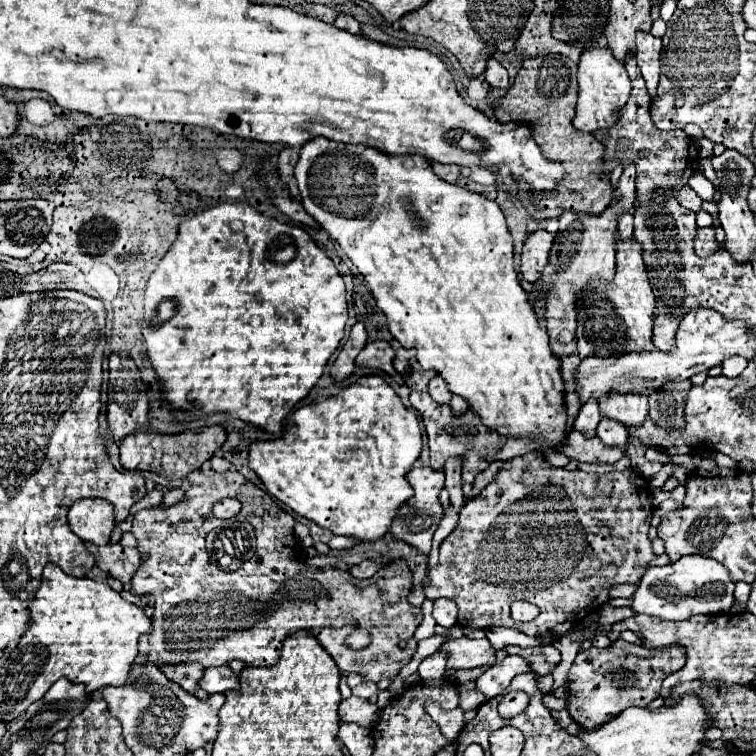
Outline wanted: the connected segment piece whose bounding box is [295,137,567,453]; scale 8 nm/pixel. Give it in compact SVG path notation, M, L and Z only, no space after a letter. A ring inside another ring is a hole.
M315 137L307 141L301 147L299 153L299 163L295 165L295 179L299 183L301 191L301 203L305 211L329 233L331 239L335 239L341 249L347 253L347 257L353 261L353 265L361 271L365 277L367 287L371 289L377 307L385 313L387 325L391 335L405 347L405 349L417 349L417 361L421 363L423 369L433 369L437 371L443 381L447 383L449 391L463 397L469 403L469 409L475 411L481 421L491 429L497 431L503 437L513 437L513 439L531 439L539 443L539 451L543 449L557 449L563 447L567 441L565 433L565 423L567 423L567 413L565 413L565 385L561 377L561 361L553 355L549 347L549 335L547 335L547 323L543 323L541 317L535 315L533 305L527 299L527 293L521 289L517 281L517 273L513 267L513 239L507 231L507 223L503 217L503 211L495 201L485 199L483 195L471 193L459 185L451 185L443 179L439 179L429 161L419 155L377 155L375 149L367 145L343 145L337 141L329 141L325 137Z

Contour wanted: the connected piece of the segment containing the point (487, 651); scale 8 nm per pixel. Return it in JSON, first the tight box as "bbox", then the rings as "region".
{"bbox":[443,639,495,669],"region":[[[453,639],[445,641],[443,651],[449,653],[447,667],[449,669],[473,669],[483,665],[495,665],[495,649],[487,639]]]}

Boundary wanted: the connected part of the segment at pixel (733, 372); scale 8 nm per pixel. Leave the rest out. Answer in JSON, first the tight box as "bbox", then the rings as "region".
{"bbox":[721,357,747,377],"region":[[[731,357],[731,359],[727,359],[723,365],[721,365],[721,369],[723,369],[723,375],[725,377],[737,377],[737,375],[741,375],[741,371],[747,367],[747,359],[743,359],[743,357]]]}

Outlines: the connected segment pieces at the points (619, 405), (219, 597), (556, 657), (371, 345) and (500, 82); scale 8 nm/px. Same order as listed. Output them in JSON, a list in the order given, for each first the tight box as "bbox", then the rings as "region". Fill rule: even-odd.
[{"bbox":[599,395,647,427],"region":[[[609,395],[599,401],[601,415],[611,417],[625,427],[643,423],[647,417],[647,397],[645,395]]]},{"bbox":[131,471,423,681],"region":[[[195,471],[187,477],[189,489],[185,491],[185,499],[169,509],[145,509],[135,515],[131,533],[137,539],[137,549],[141,553],[141,567],[135,573],[131,587],[137,595],[151,595],[153,597],[153,631],[149,635],[139,637],[139,655],[135,659],[137,665],[177,665],[177,663],[191,663],[197,661],[203,667],[217,667],[225,665],[233,659],[239,659],[247,665],[255,667],[269,667],[277,663],[277,651],[281,651],[283,641],[299,629],[311,631],[319,643],[327,649],[327,653],[335,659],[341,673],[359,673],[365,681],[381,681],[393,679],[403,665],[407,665],[415,649],[399,649],[401,639],[413,639],[415,629],[423,621],[423,611],[419,607],[409,605],[407,595],[411,591],[411,571],[403,559],[397,559],[377,571],[371,581],[357,581],[351,577],[347,565],[345,569],[333,567],[307,567],[301,557],[301,547],[297,537],[293,535],[295,519],[291,513],[283,511],[273,497],[269,497],[263,489],[247,481],[237,471],[213,473],[205,477],[201,471]],[[221,499],[239,499],[243,509],[241,521],[251,521],[257,533],[257,551],[255,555],[245,561],[237,571],[223,571],[209,561],[205,551],[205,535],[209,533],[209,511],[213,503]],[[355,623],[357,627],[365,627],[373,633],[373,643],[363,649],[355,651],[343,645],[343,629]]]},{"bbox":[507,645,561,675],"region":[[[547,645],[547,647],[527,647],[527,649],[507,647],[507,653],[509,655],[521,655],[521,657],[525,657],[531,663],[531,667],[533,667],[533,671],[537,675],[553,673],[553,669],[557,667],[557,663],[561,661],[561,653],[553,645]]]},{"bbox":[355,341,403,383],"region":[[[369,341],[365,345],[365,349],[359,353],[355,363],[381,369],[381,371],[389,373],[393,379],[397,379],[399,383],[403,383],[401,375],[393,369],[393,357],[395,357],[395,349],[387,341]]]},{"bbox":[485,57,509,89],"region":[[[493,57],[487,61],[485,81],[491,87],[503,87],[503,89],[507,89],[507,85],[509,85],[509,81],[507,81],[507,69],[499,61],[495,61]]]}]

